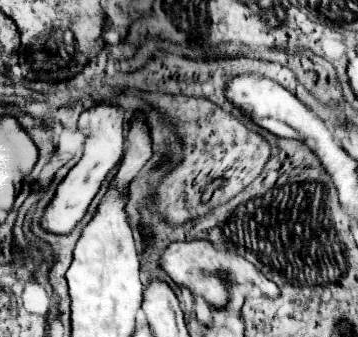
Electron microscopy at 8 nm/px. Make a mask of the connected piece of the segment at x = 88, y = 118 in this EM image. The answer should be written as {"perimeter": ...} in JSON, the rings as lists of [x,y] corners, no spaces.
{"perimeter":[[[105,102],[93,104],[91,108],[87,108],[79,116],[79,128],[89,130],[89,138],[85,140],[83,158],[67,174],[67,178],[59,184],[53,202],[45,210],[43,226],[49,232],[69,234],[75,228],[75,224],[81,222],[81,218],[85,216],[87,206],[91,204],[91,200],[99,192],[105,176],[117,166],[117,162],[123,156],[123,148],[125,148],[125,130],[123,130],[123,124],[125,124],[125,110],[119,108],[119,106],[113,106],[113,104],[105,104]]]}

